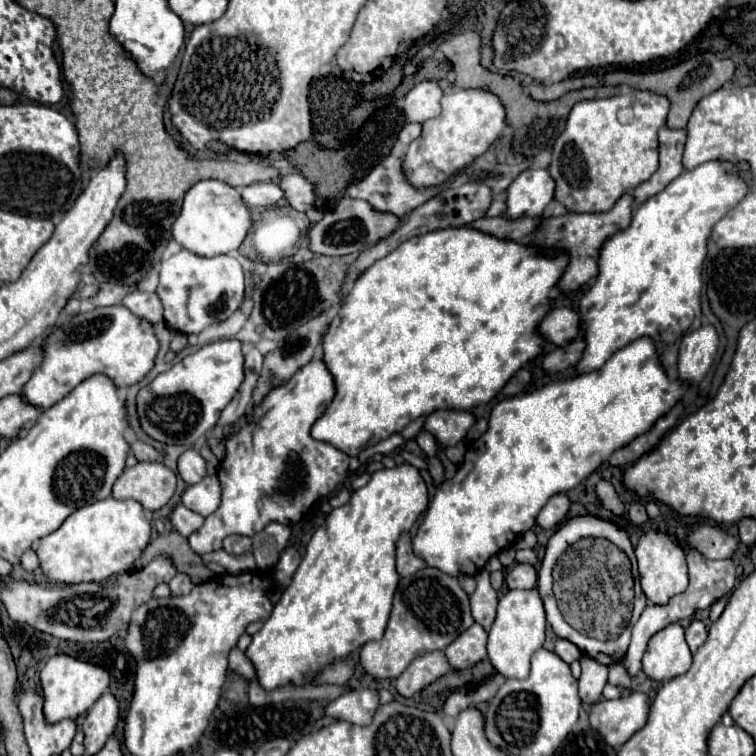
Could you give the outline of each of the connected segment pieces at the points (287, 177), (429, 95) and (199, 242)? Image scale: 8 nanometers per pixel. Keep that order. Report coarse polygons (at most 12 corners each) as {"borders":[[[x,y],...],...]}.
{"borders":[[[283,174],[279,186],[293,210],[305,212],[315,200],[311,182]],[[421,82],[403,98],[407,122],[441,112],[437,82]],[[187,190],[171,234],[197,256],[235,252],[247,234],[237,190]]]}

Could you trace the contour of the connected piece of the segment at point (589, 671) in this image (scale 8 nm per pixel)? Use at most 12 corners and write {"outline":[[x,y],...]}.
{"outline":[[589,656],[581,662],[579,696],[595,704],[607,684],[607,666]]}

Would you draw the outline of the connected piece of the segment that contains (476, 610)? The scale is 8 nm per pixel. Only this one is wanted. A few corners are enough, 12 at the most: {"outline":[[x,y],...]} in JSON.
{"outline":[[481,570],[469,596],[471,614],[485,630],[497,610],[497,592],[489,572]]}

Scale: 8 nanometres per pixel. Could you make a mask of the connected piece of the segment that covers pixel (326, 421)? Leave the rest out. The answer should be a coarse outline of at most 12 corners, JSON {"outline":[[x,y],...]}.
{"outline":[[473,228],[367,268],[323,336],[349,456],[491,402],[567,256]]}

